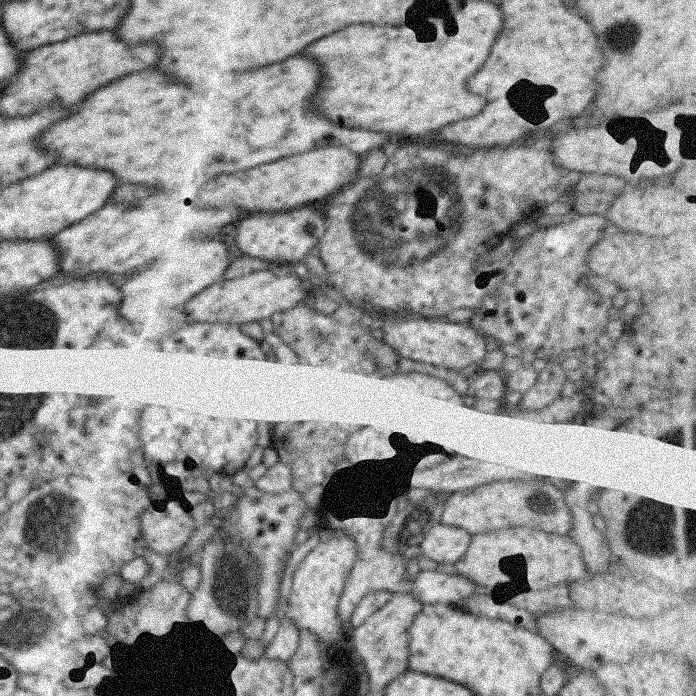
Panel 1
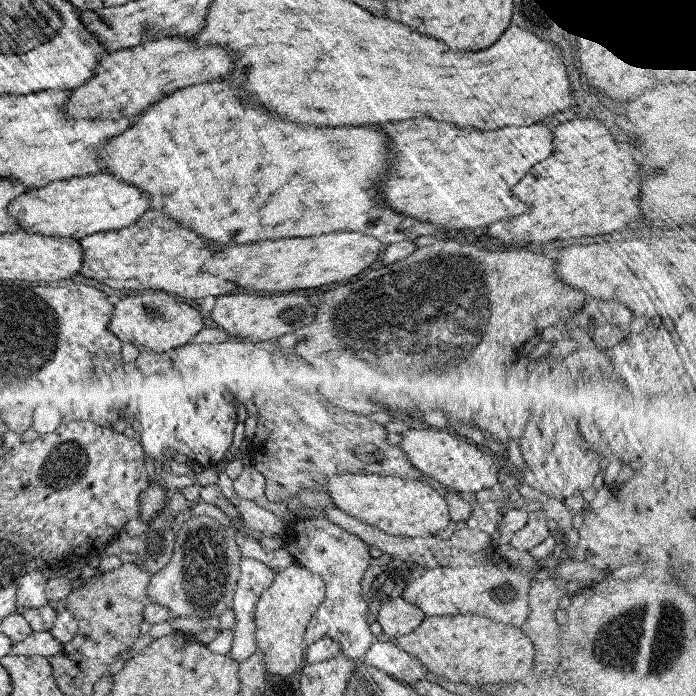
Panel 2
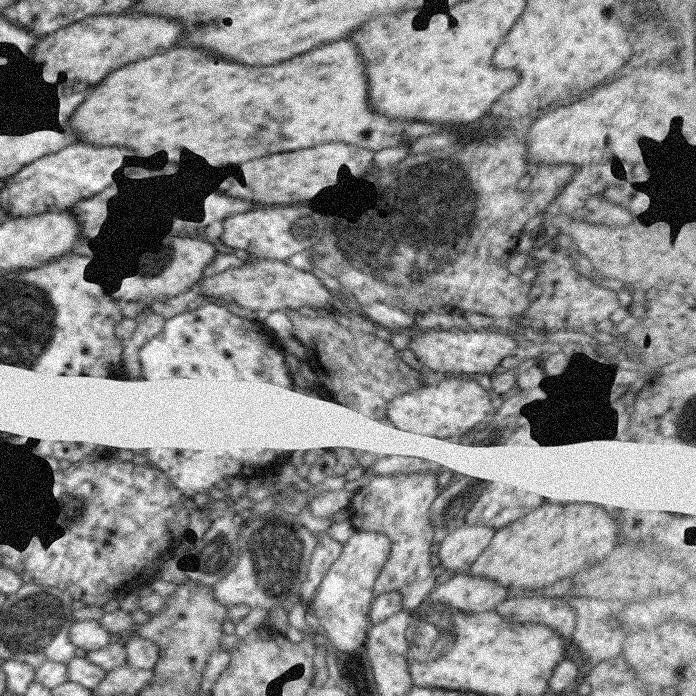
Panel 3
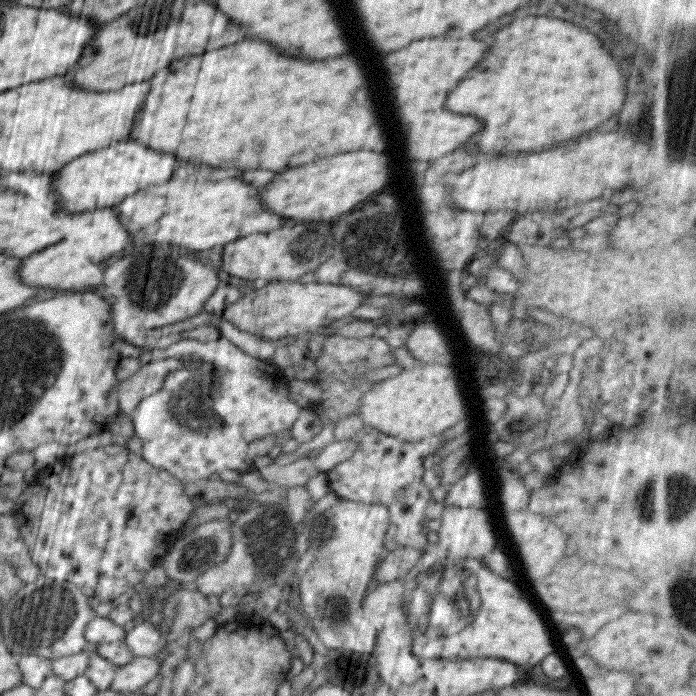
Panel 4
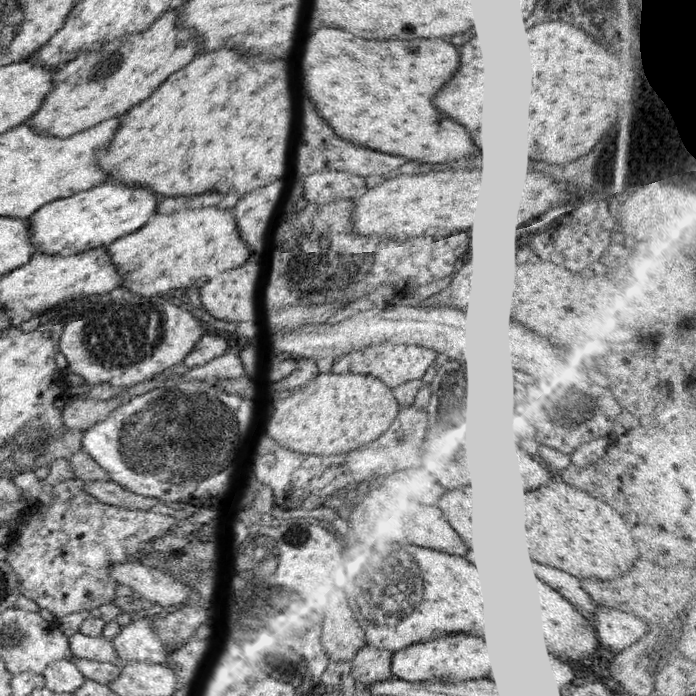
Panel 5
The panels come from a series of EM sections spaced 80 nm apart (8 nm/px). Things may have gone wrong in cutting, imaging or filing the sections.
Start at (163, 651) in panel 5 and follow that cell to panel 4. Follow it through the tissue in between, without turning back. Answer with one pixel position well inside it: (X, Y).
(143, 641)

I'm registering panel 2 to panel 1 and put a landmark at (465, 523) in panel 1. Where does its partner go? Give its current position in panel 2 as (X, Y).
(425, 601)

